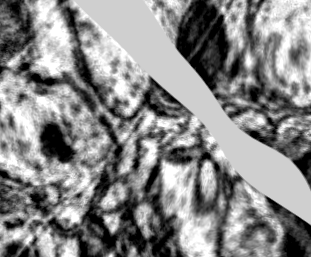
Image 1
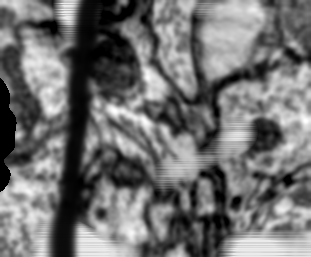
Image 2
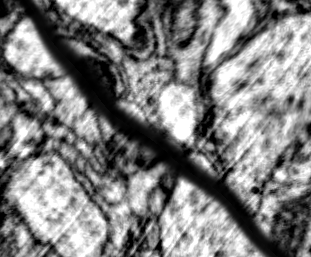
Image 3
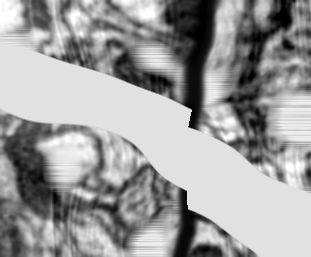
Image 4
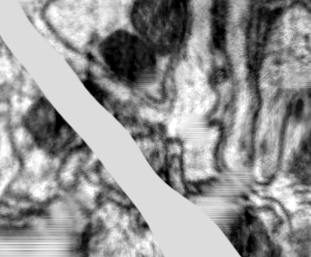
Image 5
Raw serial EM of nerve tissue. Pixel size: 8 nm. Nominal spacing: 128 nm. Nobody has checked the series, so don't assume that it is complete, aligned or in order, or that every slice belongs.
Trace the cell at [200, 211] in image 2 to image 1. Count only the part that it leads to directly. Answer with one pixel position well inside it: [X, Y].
[113, 197]

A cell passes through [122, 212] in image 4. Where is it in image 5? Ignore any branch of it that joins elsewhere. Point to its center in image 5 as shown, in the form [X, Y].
[75, 159]

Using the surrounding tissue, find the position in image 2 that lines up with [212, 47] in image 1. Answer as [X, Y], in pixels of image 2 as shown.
[106, 65]

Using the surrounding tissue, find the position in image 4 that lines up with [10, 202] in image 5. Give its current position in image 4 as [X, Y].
[84, 193]

